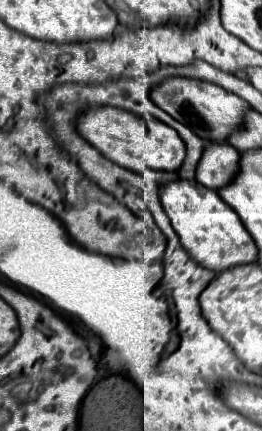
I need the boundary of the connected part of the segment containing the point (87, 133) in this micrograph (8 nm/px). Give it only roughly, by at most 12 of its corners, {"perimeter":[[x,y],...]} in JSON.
{"perimeter":[[94,106],[76,126],[104,156],[130,168],[178,172],[186,156],[168,124]]}

